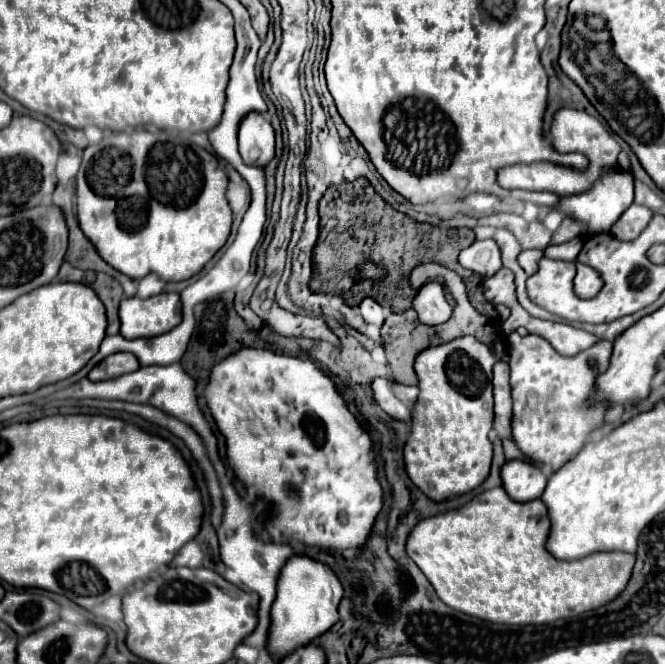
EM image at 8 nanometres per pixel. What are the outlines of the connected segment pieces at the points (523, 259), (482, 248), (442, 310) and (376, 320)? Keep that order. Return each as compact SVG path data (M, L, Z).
M526 250L526 252L520 252L518 256L518 264L522 266L522 270L532 276L536 270L538 270L538 262L542 258L542 252L540 250Z
M478 240L460 252L460 264L468 270L478 272L482 278L492 276L502 268L500 248L494 240Z
M438 282L424 284L416 292L416 296L412 300L412 308L416 310L418 320L428 326L446 322L446 318L450 318L450 312L452 312L452 306L446 302L444 290Z
M366 298L358 308L360 308L360 314L364 316L364 320L368 324L378 324L380 326L384 322L384 310L378 302L374 302L374 298Z

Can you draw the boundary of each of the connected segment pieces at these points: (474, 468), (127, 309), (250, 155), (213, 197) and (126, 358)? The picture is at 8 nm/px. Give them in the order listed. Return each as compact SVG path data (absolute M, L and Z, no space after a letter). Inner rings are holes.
M474 336L454 338L450 342L426 348L418 354L414 370L418 376L418 400L412 408L412 428L404 444L404 466L410 480L432 500L440 502L452 494L464 494L480 486L490 472L492 462L492 444L488 432L492 428L494 399L492 393L493 366L504 356L504 344L498 336L494 346L478 342Z
M158 294L146 300L124 298L120 304L120 334L124 338L150 338L170 332L182 322L182 300L180 294ZM142 334L142 336L128 336Z
M250 112L238 132L240 156L246 164L264 168L274 158L274 130L272 124L258 112Z
M118 132L84 150L76 176L78 222L94 242L102 258L118 272L140 280L156 274L166 282L188 280L226 244L232 226L232 210L226 200L228 178L214 154L176 132Z
M120 352L120 354L112 354L108 358L104 358L98 366L94 366L88 374L88 380L92 382L102 382L102 380L110 380L110 378L118 378L122 374L130 374L134 370L138 370L138 358L134 354L128 352Z

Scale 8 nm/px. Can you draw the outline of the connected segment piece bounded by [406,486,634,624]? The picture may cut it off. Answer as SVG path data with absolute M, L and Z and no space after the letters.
M500 486L476 494L466 506L418 522L406 540L406 554L424 572L444 604L458 612L498 624L548 624L560 618L578 616L610 602L620 590L624 590L632 574L634 554L602 552L590 554L582 560L556 560L544 548L548 530L550 520L542 500L514 502Z

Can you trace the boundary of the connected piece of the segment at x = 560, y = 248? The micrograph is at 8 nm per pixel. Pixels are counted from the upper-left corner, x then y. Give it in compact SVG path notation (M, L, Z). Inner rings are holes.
M574 238L570 242L564 242L564 244L552 244L544 250L544 256L546 258L552 258L552 260L576 260L578 252L582 250L582 240L580 238Z

